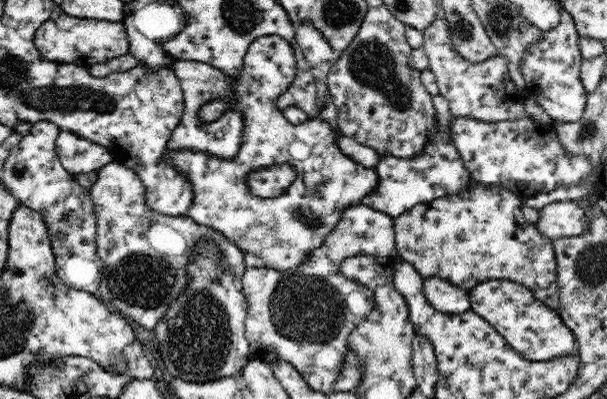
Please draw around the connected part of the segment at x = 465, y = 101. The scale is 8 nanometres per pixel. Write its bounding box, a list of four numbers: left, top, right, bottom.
[422,19,528,122]

